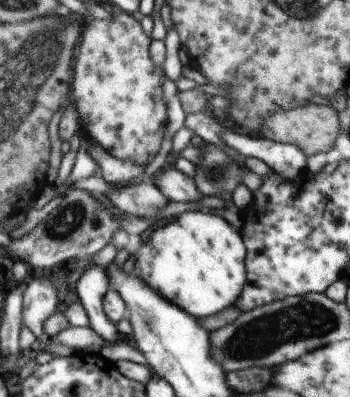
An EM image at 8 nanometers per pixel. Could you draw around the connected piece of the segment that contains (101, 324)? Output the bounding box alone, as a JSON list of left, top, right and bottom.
[73,264,121,346]

